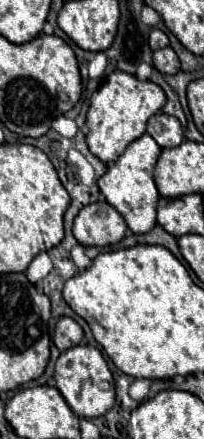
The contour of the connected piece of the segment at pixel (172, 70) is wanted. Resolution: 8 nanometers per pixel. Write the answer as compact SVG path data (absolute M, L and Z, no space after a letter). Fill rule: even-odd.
M168 46L154 52L154 68L162 74L176 74L180 70L180 62L176 52Z

